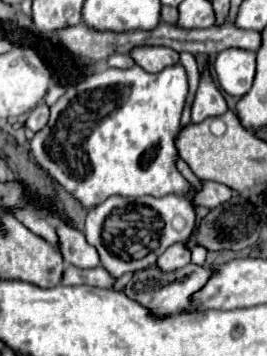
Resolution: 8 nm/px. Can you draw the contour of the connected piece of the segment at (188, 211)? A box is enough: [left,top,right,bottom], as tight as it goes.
[84,195,196,277]

